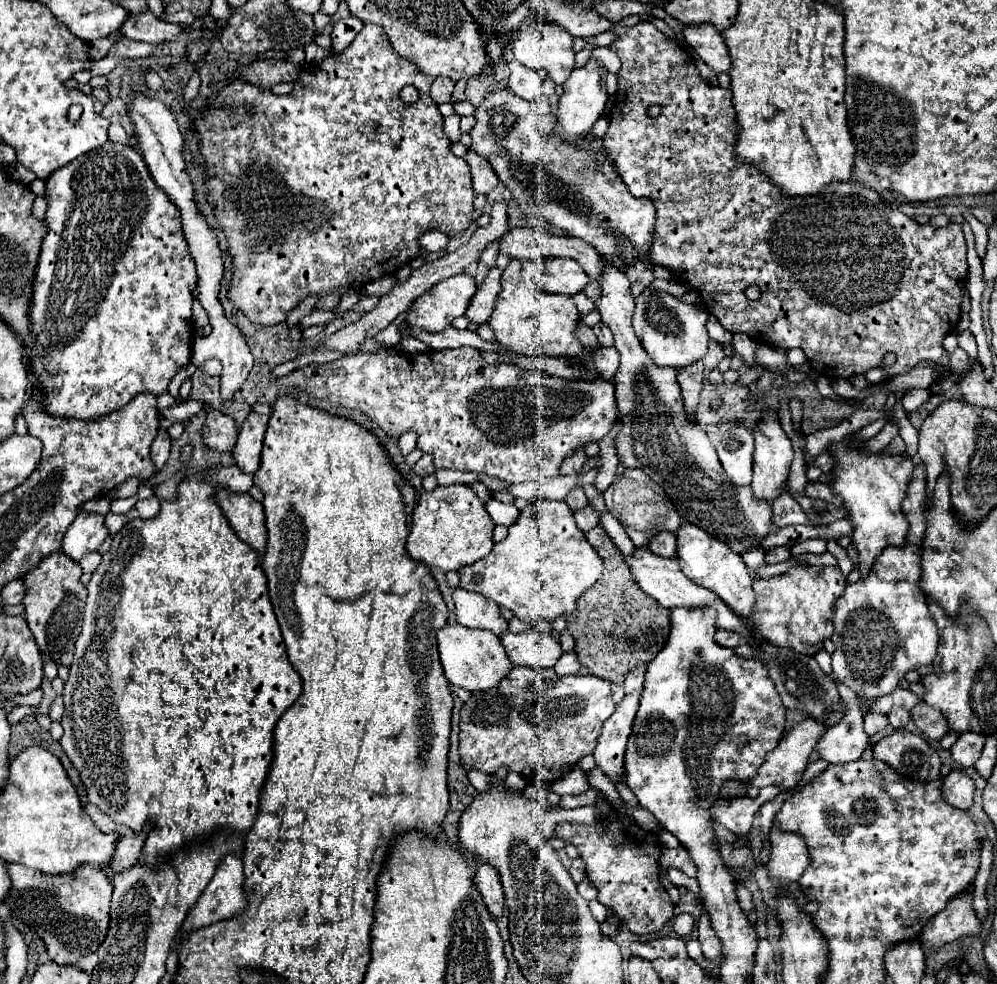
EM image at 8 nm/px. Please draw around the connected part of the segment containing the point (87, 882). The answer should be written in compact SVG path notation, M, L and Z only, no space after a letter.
M9 864L7 866L9 870L9 878L11 878L11 890L9 890L9 898L7 898L7 904L11 906L11 914L17 916L29 930L33 930L45 944L47 952L49 952L49 958L57 964L75 964L79 958L83 958L85 954L91 954L91 952L97 952L99 944L105 940L105 934L107 934L107 926L109 926L109 904L111 904L111 882L109 878L103 874L103 870L99 866L79 866L79 870L75 870L75 874L43 874L39 870L17 870L15 864Z

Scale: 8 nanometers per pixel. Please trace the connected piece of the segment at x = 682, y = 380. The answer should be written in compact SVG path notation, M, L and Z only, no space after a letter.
M695 362L687 368L677 370L677 382L681 384L685 414L693 416L695 406L699 404L699 394L701 394L701 386L703 386L703 362Z

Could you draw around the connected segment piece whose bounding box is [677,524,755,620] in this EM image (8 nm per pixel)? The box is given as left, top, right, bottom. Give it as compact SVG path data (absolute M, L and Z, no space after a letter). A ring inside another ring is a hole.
M683 524L677 530L677 560L681 564L683 574L689 580L693 580L695 584L699 584L707 590L713 590L739 616L751 620L751 608L755 602L755 594L751 590L753 576L749 574L741 556L735 554L727 544L719 542L717 538L711 538L711 534L707 534L705 530L701 530L693 524Z

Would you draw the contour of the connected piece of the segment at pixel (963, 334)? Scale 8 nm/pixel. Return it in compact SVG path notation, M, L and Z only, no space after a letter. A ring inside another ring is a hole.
M971 330L957 332L957 338L959 338L959 348L963 348L971 358L977 358L977 342L975 342L975 336L971 334Z

